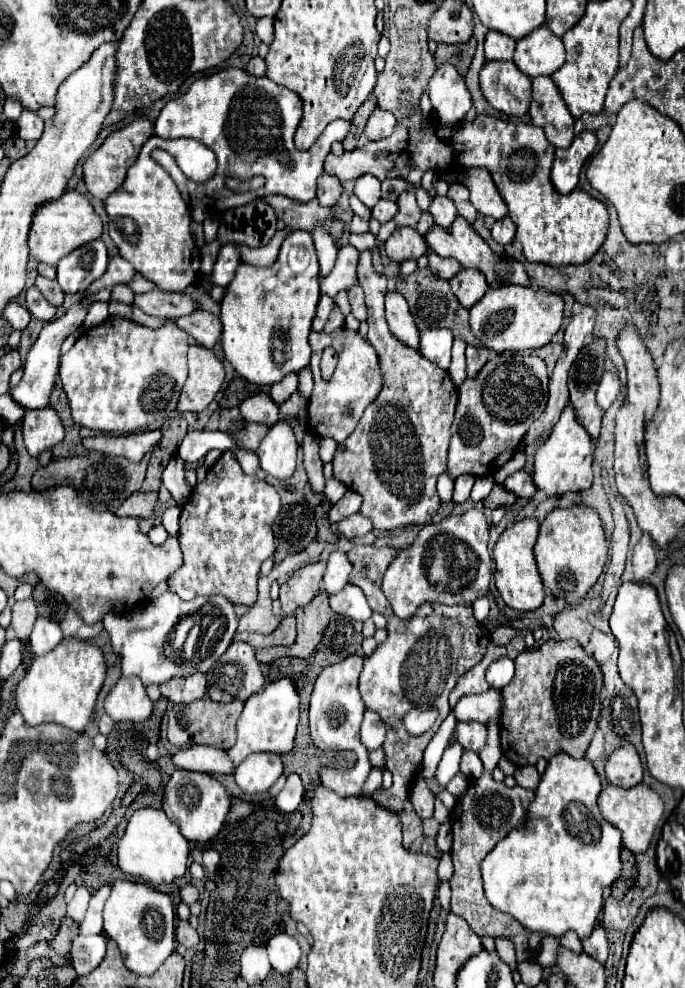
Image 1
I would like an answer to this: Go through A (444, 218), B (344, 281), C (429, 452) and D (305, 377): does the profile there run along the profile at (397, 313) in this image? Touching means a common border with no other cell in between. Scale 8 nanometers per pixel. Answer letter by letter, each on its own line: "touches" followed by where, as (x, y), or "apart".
A: apart
B: apart
C: touches (390, 329)
D: apart

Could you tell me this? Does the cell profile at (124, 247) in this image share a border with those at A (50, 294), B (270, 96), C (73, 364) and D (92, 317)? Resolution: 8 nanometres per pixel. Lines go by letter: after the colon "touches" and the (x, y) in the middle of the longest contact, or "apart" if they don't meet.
A: apart
B: touches (177, 187)
C: apart
D: apart

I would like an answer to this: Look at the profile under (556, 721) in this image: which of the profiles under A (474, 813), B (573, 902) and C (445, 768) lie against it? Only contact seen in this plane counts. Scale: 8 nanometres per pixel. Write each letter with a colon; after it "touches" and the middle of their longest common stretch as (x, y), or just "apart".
A: touches (500, 738)
B: touches (566, 754)
C: apart

